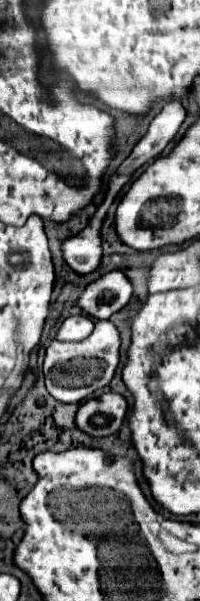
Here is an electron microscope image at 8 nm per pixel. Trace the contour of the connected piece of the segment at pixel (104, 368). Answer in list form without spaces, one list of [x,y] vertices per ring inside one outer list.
[[[97,321],[95,331],[79,343],[61,343],[53,341],[47,347],[43,373],[47,391],[61,403],[81,403],[91,397],[95,391],[107,387],[119,365],[119,347],[121,337],[117,327],[111,321]]]

